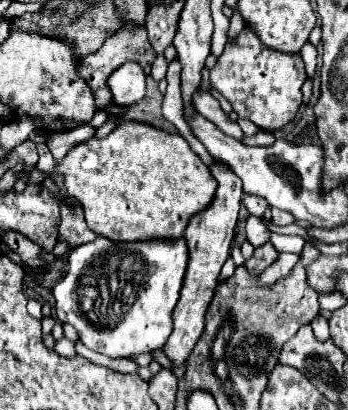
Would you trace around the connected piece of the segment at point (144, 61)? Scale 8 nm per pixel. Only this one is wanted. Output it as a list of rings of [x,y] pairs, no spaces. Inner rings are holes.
[[[123,25],[117,33],[113,33],[113,35],[101,45],[99,51],[95,51],[95,53],[91,53],[91,55],[79,57],[79,77],[87,79],[87,85],[91,87],[91,91],[93,91],[93,95],[95,95],[95,107],[97,107],[97,111],[103,109],[103,107],[111,101],[111,93],[109,93],[109,89],[107,89],[107,77],[109,77],[117,67],[121,67],[121,65],[127,63],[127,61],[139,63],[139,65],[145,69],[145,73],[149,75],[151,65],[153,65],[153,61],[155,61],[153,55],[155,55],[155,51],[153,51],[153,47],[151,47],[151,43],[149,43],[149,39],[147,39],[145,27]]]

